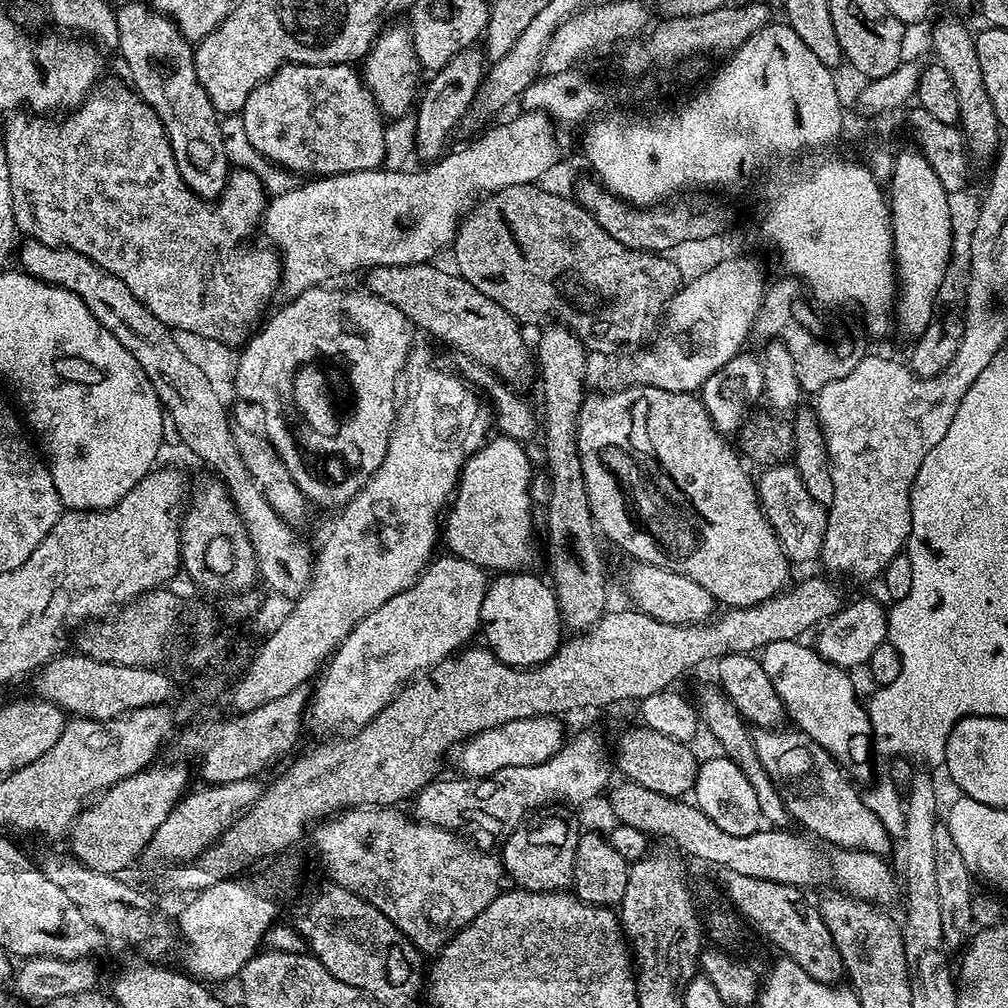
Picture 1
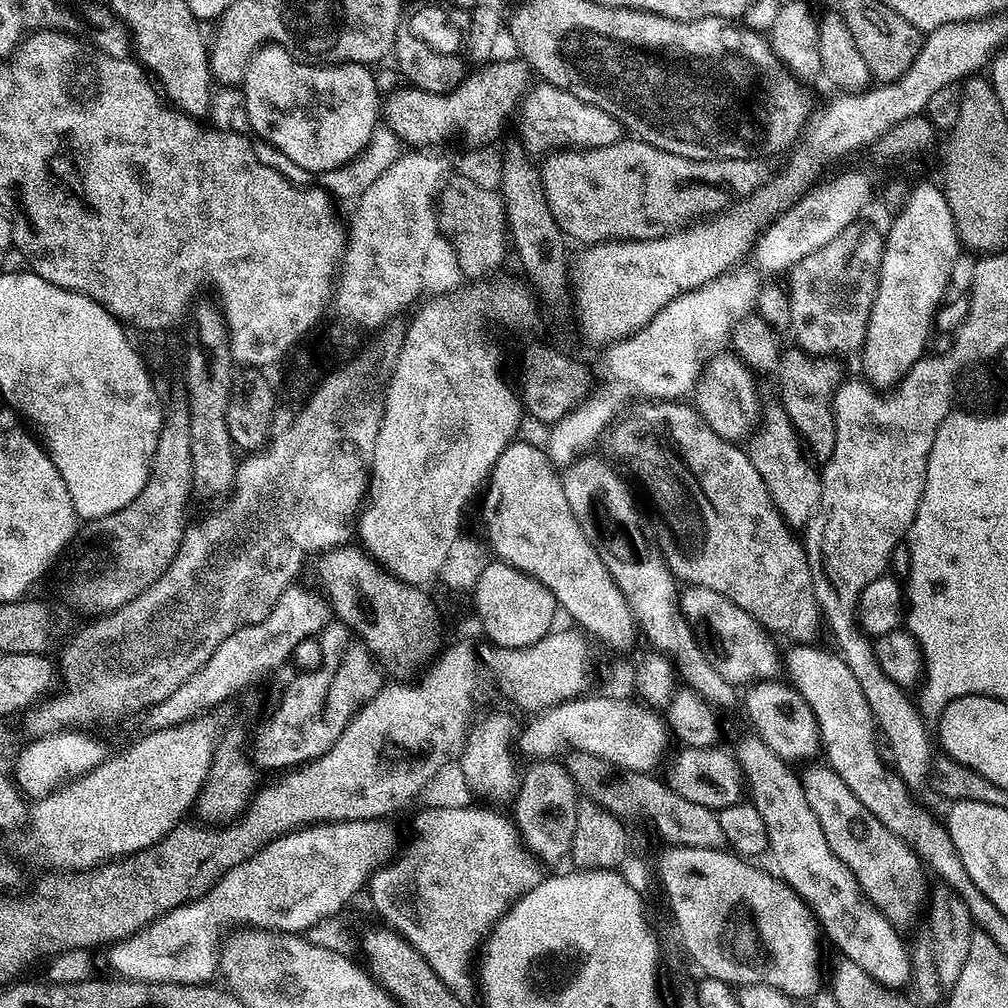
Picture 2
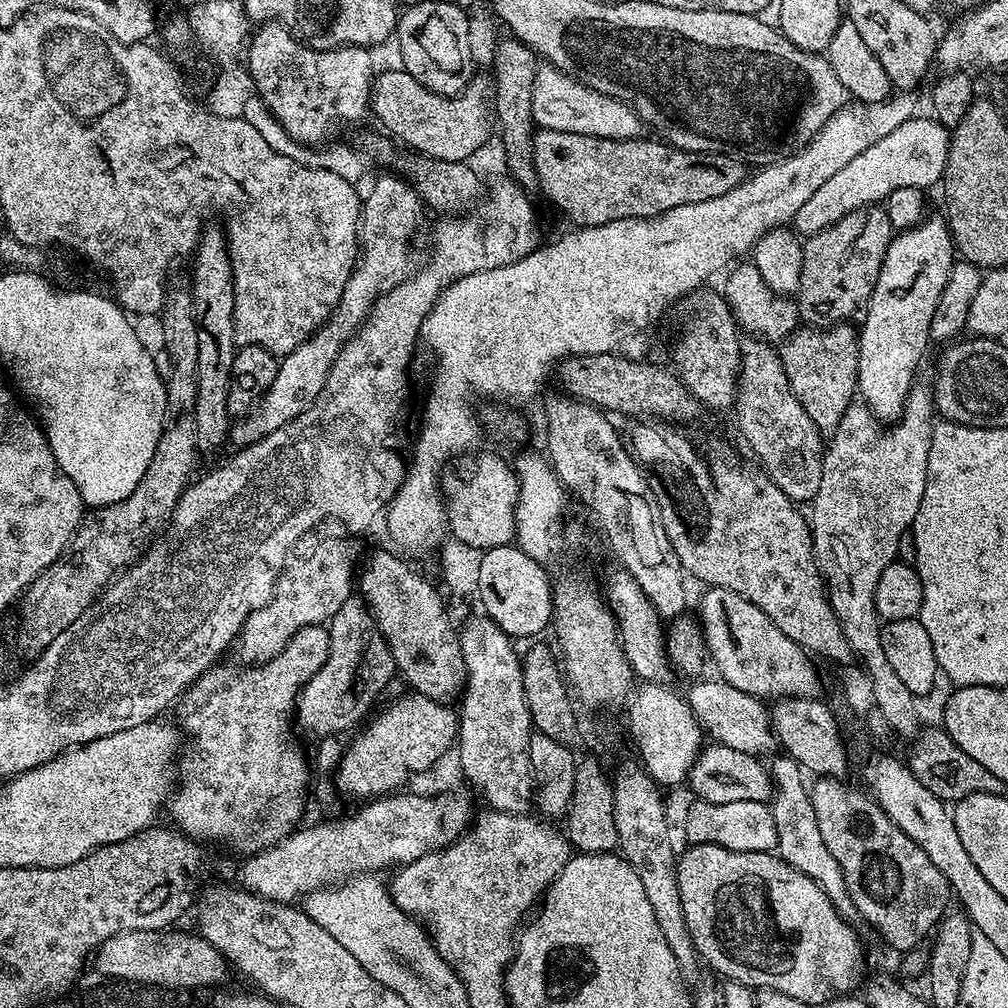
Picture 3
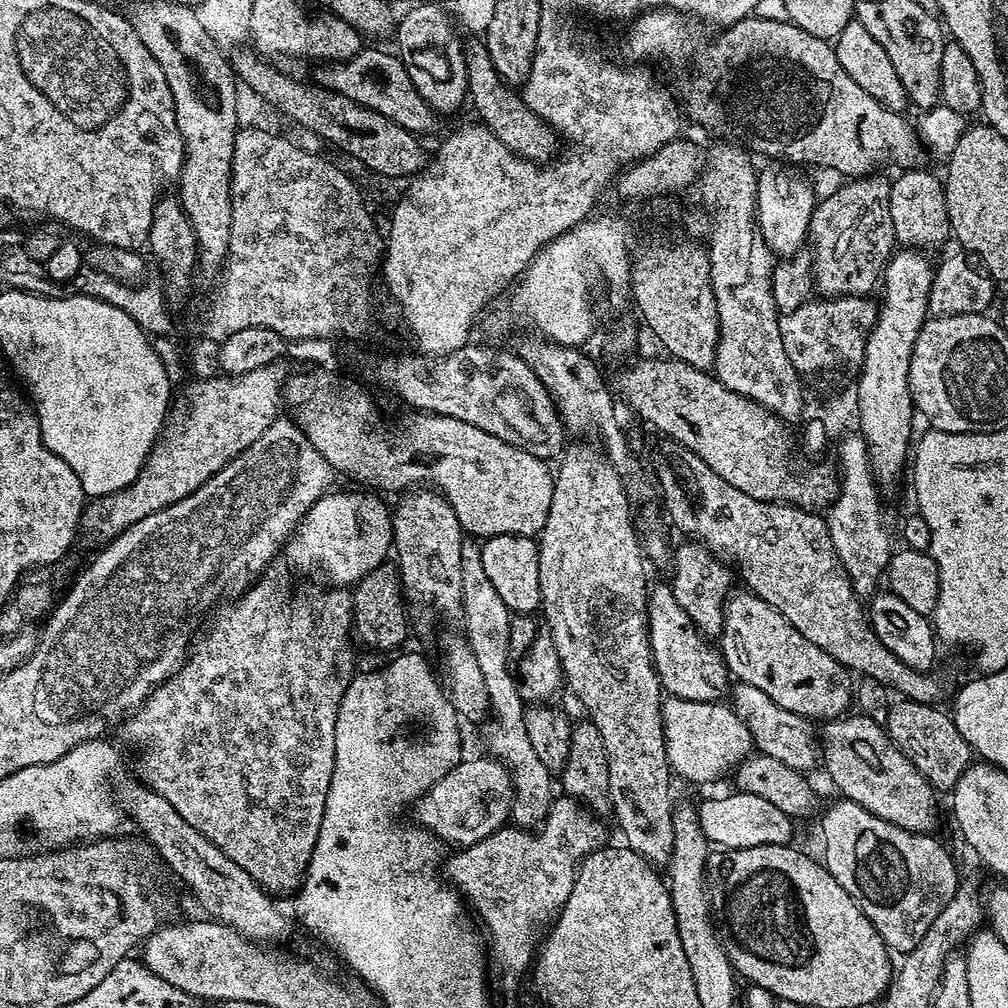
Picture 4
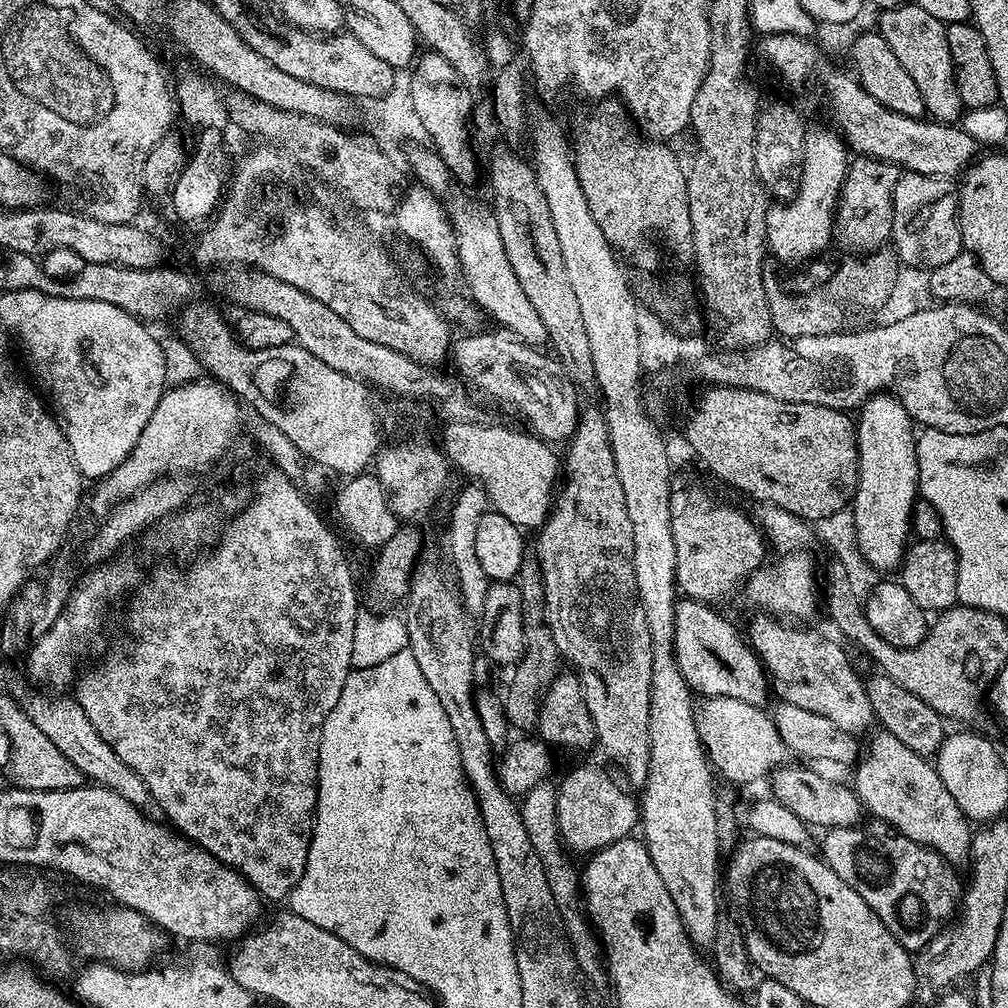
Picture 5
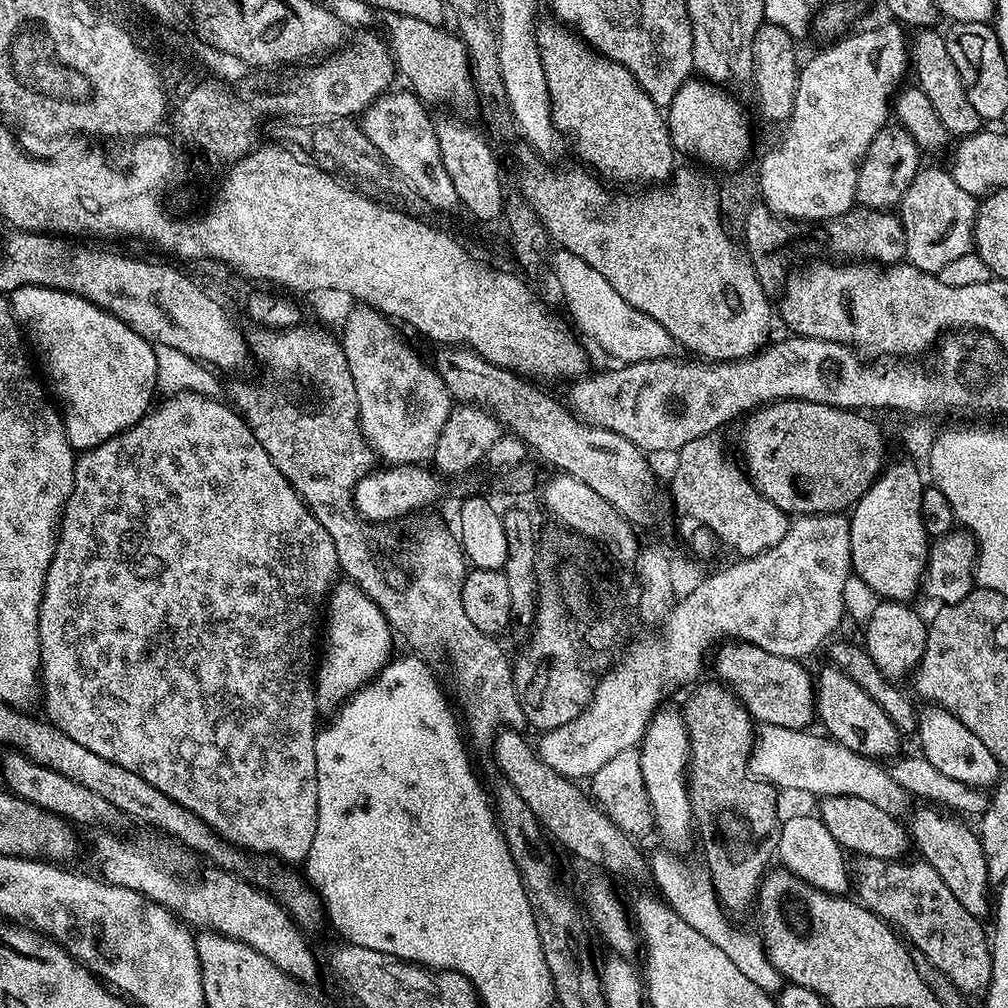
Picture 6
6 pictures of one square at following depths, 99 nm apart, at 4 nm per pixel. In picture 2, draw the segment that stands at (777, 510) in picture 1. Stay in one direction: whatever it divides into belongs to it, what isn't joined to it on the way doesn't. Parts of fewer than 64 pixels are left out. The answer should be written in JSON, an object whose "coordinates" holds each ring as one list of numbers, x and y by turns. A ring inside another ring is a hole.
{"coordinates":[[783,410,770,413,764,420,760,436,751,444,746,448,750,462,754,462,754,470,762,474,762,482,766,482,766,490,770,490,770,498,782,519,793,530,807,529,820,511,824,481,817,465,806,455,788,415]]}

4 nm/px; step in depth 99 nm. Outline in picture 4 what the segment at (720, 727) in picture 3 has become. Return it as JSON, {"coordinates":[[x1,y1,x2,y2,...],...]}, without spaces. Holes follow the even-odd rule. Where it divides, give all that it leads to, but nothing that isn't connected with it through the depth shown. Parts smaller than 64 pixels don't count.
{"coordinates":[[737,681,730,690,732,692,731,707,734,708,747,729,750,730,752,742,755,749,766,753,768,757,785,762,786,766,792,769,798,769,803,772,818,762,818,744,816,741,815,729,811,728,811,721,800,716,797,712,788,711,784,707,778,707,768,694,756,686,750,686,749,683]]}

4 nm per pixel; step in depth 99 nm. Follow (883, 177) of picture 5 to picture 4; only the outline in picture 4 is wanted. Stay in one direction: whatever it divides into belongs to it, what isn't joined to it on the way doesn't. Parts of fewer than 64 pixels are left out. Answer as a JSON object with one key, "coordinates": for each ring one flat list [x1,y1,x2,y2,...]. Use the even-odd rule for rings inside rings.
{"coordinates":[[865,174,859,178,849,179,844,182,837,192,832,192,824,201,822,199,815,205,810,218,807,239,812,242,810,255,812,258,811,279,821,297,834,296,865,296,871,293,871,288,877,287,881,279,884,266,888,257,897,247,894,234,894,222,890,218,890,190,891,183,880,176]]}

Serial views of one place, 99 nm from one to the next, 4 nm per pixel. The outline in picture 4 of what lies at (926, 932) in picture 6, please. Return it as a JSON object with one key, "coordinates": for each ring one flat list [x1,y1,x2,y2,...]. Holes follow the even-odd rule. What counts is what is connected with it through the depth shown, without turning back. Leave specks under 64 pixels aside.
{"coordinates":[[837,799,837,804,832,804,824,812,824,817,820,820,820,836,824,839,824,856,822,855,822,863,827,868,829,874,836,879,838,886,842,886,846,890,846,894,850,894,858,902,858,906,862,906,862,910,866,914,866,918,870,918,872,925,878,930,878,934,888,945,893,953,906,954,910,950,914,950,914,946,918,946,918,942,922,942,922,934,926,934,926,930,930,926,930,922,934,922,934,918,940,912,941,908,946,906,946,902,950,902,950,898,954,898,956,893,956,885,958,883,958,875,956,876,956,864,952,861,952,856,935,840,935,835,925,834,922,832,911,832,905,828,894,826,890,822,886,822,882,818,878,818,874,814,870,814,870,810,866,810,862,806,858,806,853,800]]}

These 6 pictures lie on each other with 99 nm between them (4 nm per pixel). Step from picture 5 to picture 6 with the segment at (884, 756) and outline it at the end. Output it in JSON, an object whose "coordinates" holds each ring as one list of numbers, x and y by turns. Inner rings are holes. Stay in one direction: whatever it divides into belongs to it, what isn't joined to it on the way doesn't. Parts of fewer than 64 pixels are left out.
{"coordinates":[[920,806,916,813,913,811,912,824,910,823,910,840,919,855,934,870,938,870,938,875,942,882,950,889,950,894,962,902,970,914,977,918,984,918,990,912,990,885,988,883,988,871,986,870,986,854,980,845,979,835,972,832,963,824,963,819,949,814,936,806]]}

